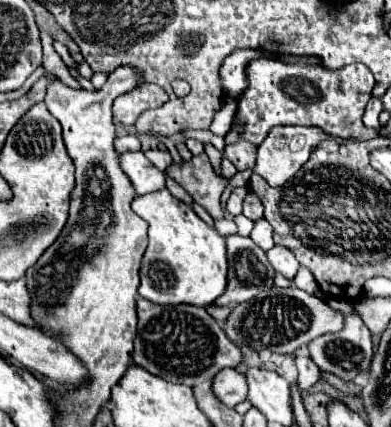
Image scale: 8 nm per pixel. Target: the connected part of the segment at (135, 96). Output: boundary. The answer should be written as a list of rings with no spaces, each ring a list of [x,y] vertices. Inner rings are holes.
[[[146,83],[142,87],[136,87],[136,89],[120,95],[114,101],[114,119],[116,119],[116,123],[122,123],[122,125],[134,125],[138,115],[144,109],[160,107],[166,101],[168,101],[168,93],[162,87]]]

